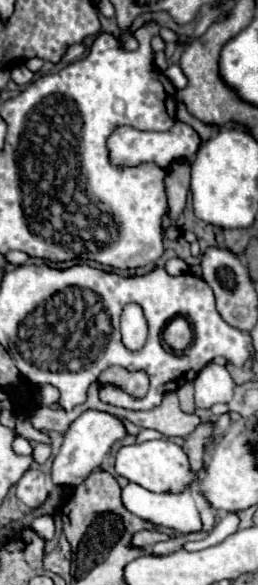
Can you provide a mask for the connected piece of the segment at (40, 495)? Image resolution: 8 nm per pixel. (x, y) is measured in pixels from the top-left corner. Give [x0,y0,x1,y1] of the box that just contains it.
[16,468,48,510]

